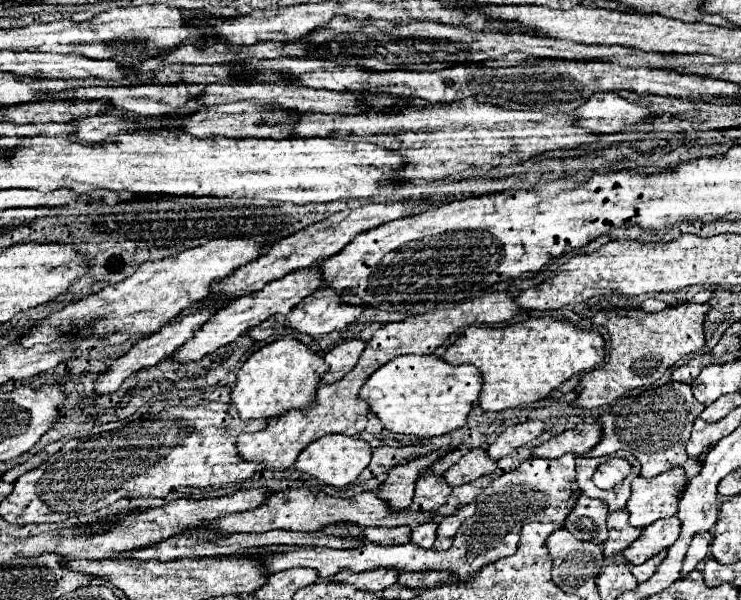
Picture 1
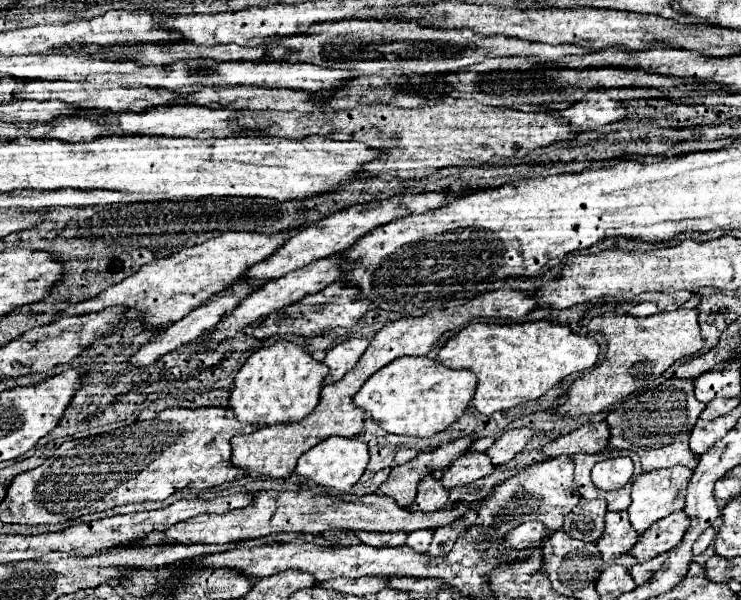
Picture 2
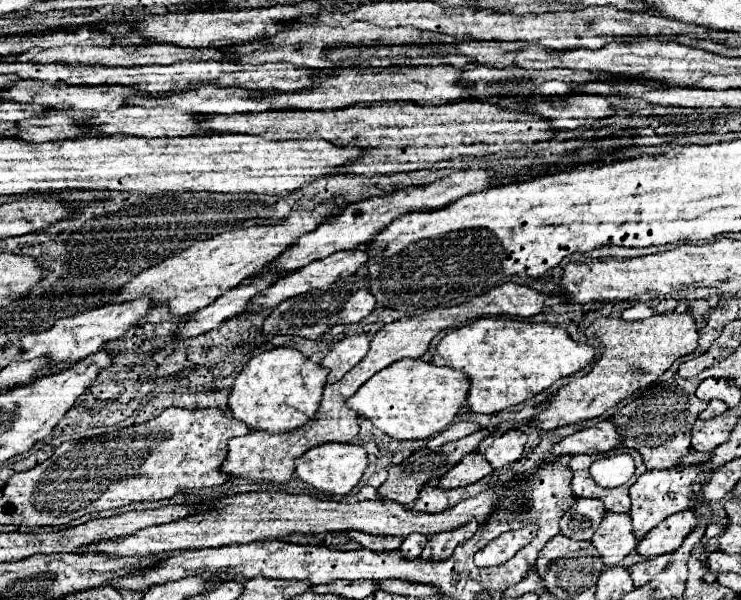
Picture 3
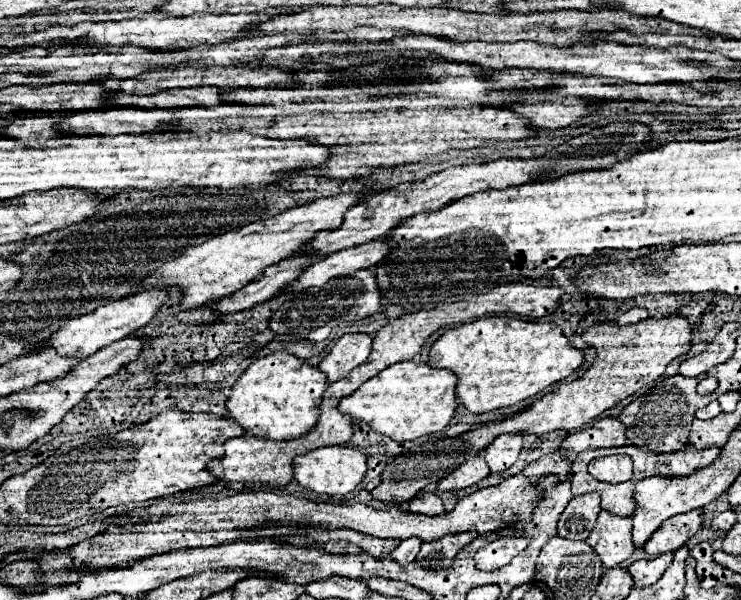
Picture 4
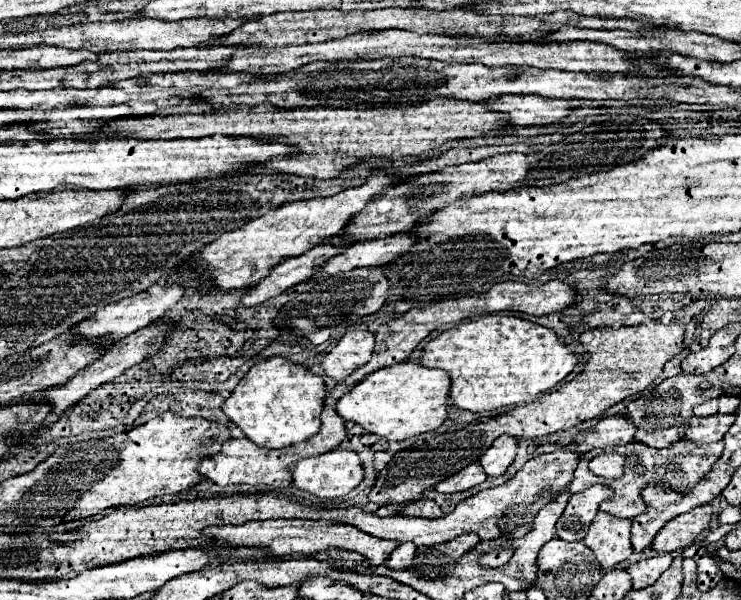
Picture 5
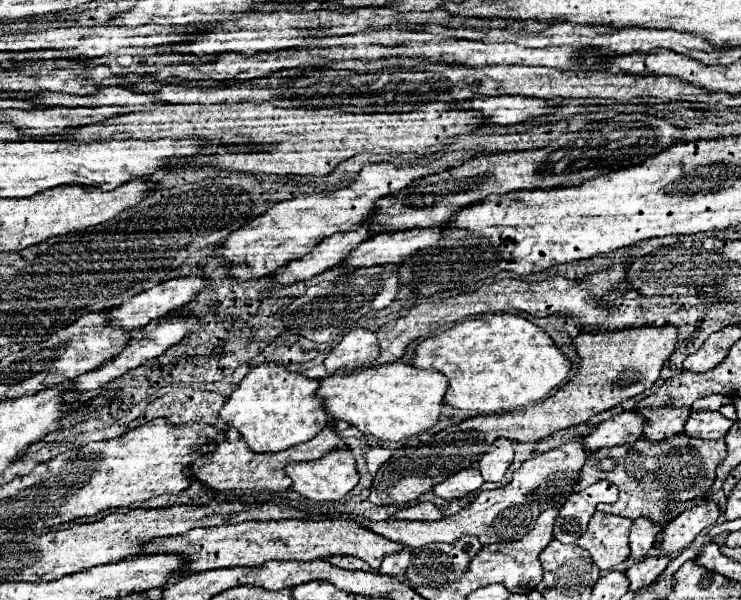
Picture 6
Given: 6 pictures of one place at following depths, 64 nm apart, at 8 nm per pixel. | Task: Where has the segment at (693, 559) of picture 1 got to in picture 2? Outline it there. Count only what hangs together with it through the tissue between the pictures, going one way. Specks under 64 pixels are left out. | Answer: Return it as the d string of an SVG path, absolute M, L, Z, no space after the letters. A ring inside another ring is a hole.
M708 528L708 530L704 530L700 536L698 536L698 540L696 540L696 544L692 546L692 552L694 552L694 556L698 556L698 554L702 554L712 542L714 542L714 538L716 538L716 530L714 528Z

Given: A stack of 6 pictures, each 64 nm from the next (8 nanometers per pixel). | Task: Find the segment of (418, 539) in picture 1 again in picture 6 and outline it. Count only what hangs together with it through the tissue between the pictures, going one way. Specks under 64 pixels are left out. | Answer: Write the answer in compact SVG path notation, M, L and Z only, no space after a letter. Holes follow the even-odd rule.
M404 546L400 552L394 552L394 554L390 554L390 556L386 558L386 560L382 562L382 566L380 566L378 572L388 574L388 576L402 578L402 576L404 576L404 568L408 568L408 564L410 564L410 548Z

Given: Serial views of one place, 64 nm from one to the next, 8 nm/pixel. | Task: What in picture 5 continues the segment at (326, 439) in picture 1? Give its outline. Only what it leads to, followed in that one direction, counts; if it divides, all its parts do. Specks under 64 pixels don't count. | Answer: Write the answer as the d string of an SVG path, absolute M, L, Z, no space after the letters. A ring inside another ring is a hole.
M336 448L336 450L324 452L320 456L298 460L292 466L292 478L300 490L306 490L318 498L340 498L340 496L346 496L350 490L354 490L362 482L364 468L362 468L362 460L356 452Z

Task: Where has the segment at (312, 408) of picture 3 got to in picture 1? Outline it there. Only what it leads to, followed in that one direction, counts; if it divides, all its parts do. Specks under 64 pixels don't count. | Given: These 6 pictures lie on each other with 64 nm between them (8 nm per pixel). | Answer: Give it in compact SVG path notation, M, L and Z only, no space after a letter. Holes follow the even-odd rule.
M282 336L280 340L256 350L244 362L244 366L238 370L236 386L232 390L232 402L238 408L242 420L274 418L292 408L304 408L312 402L320 376L326 370L328 364L322 356L318 356L314 350L310 350L294 336Z

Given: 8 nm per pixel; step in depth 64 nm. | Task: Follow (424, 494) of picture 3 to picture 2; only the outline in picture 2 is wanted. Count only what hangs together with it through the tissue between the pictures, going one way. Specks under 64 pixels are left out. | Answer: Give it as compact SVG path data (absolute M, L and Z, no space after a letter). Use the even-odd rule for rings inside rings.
M426 476L420 482L418 496L416 496L416 500L410 508L412 510L422 510L422 512L434 512L434 510L444 508L446 502L448 502L448 490L434 476Z

